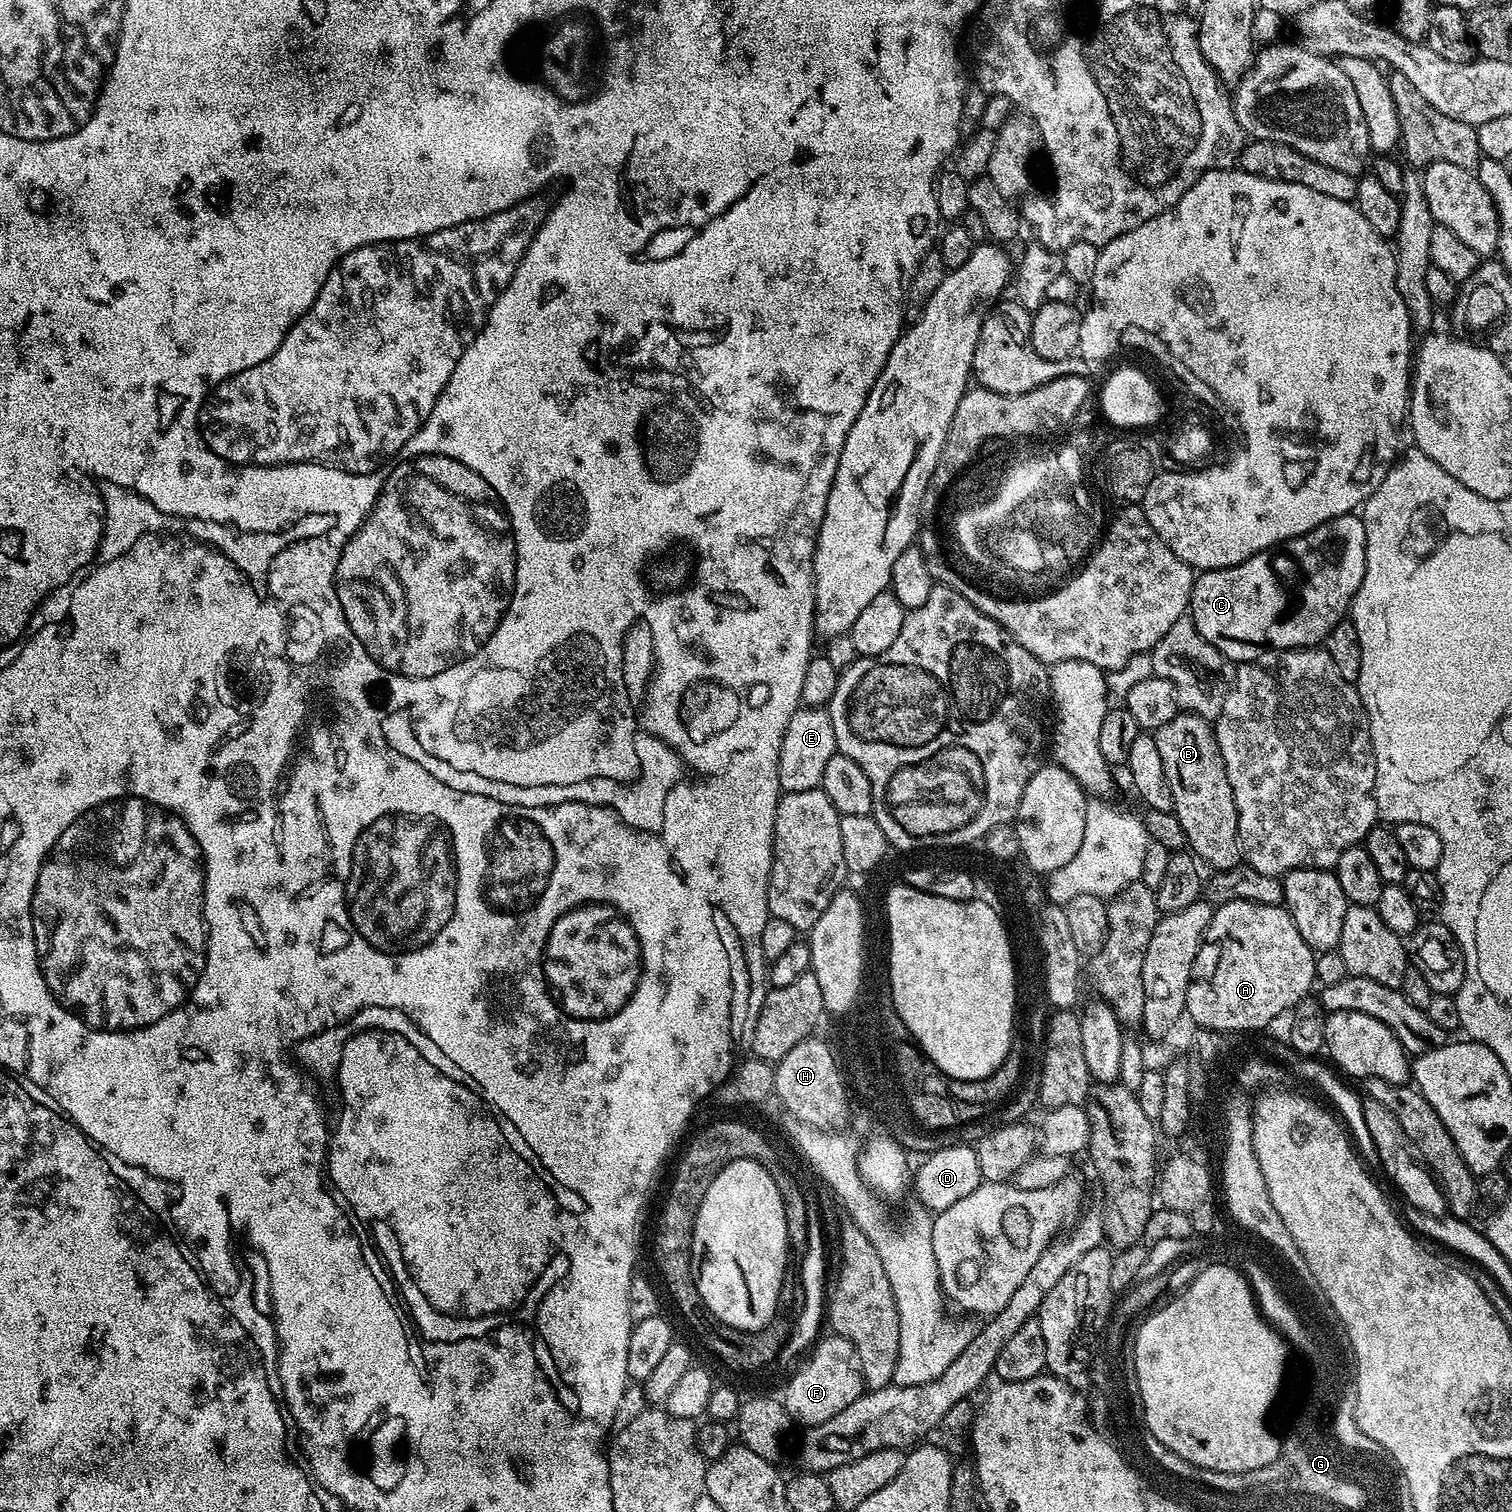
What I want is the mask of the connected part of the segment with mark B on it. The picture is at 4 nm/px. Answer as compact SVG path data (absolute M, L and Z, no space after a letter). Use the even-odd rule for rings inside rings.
M1184 710L1170 722L1166 722L1166 726L1155 729L1154 735L1158 742L1158 755L1162 757L1162 766L1166 769L1166 782L1170 782L1171 813L1182 826L1187 847L1201 865L1209 864L1209 869L1217 872L1230 870L1242 860L1238 838L1238 810L1234 806L1230 778L1226 778L1222 750L1218 750L1215 727L1202 717Z

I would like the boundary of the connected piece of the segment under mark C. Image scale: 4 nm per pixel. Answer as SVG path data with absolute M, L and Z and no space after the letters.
M1356 514L1330 518L1330 522L1322 522L1306 534L1254 554L1238 566L1201 571L1192 581L1190 615L1198 634L1237 665L1253 660L1261 650L1320 646L1336 623L1349 615L1365 570L1366 526L1363 519Z

